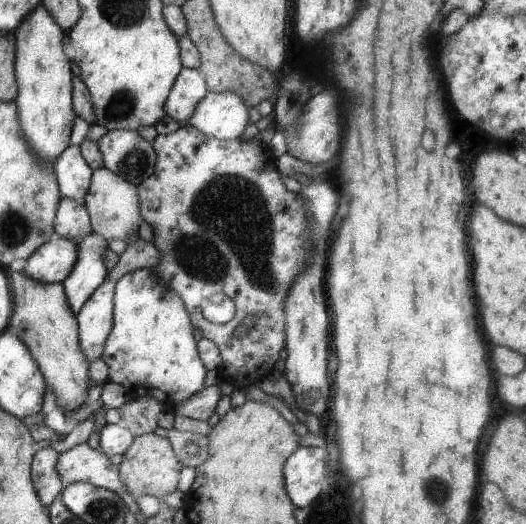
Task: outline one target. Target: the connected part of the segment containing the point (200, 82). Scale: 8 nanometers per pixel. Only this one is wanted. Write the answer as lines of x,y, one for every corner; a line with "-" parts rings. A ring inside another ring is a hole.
181,67
163,104
165,116
186,123
197,102
208,92
204,76
197,69

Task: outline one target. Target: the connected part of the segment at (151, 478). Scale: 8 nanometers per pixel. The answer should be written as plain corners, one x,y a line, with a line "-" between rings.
151,433
134,437
131,446
123,452
122,461
117,465
117,472
121,476
125,490
134,499
145,495
153,496
162,502
167,494
177,490
175,486
177,486
181,468
171,448
170,440

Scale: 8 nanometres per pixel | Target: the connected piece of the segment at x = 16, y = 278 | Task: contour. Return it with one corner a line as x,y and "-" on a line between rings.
8,268
6,271
12,294
12,311
4,330
15,334
25,344
31,358
37,362
37,368
43,376
46,388
51,388
57,406
64,413
81,406
87,401
89,362
79,350
76,314
73,314
67,306
63,285
43,284
20,271
8,271

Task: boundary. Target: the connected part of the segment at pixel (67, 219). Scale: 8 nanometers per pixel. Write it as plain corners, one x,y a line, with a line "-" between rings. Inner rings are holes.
60,197
54,220
54,232
71,240
92,232
89,215
83,201

